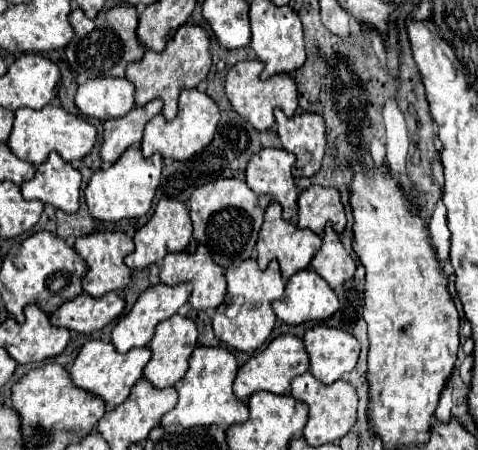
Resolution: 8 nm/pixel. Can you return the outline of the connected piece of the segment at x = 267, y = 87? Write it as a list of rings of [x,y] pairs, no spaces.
[[[245,59],[237,65],[233,65],[227,73],[225,91],[227,91],[227,97],[233,105],[233,109],[241,117],[245,117],[255,129],[267,131],[275,125],[275,117],[273,117],[275,107],[281,107],[285,111],[285,115],[289,115],[289,117],[297,111],[297,85],[295,85],[293,77],[287,73],[277,73],[277,75],[261,81],[259,79],[261,71],[263,71],[263,63],[259,59]]]

